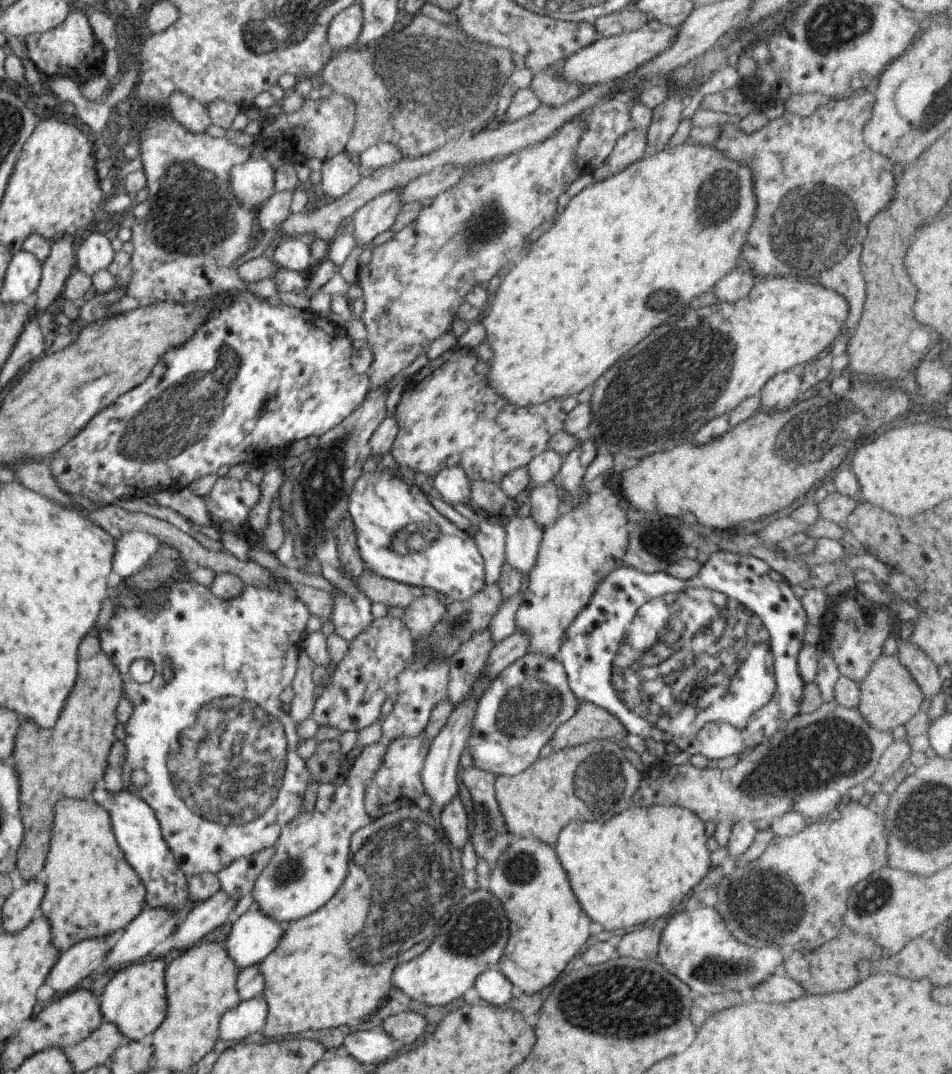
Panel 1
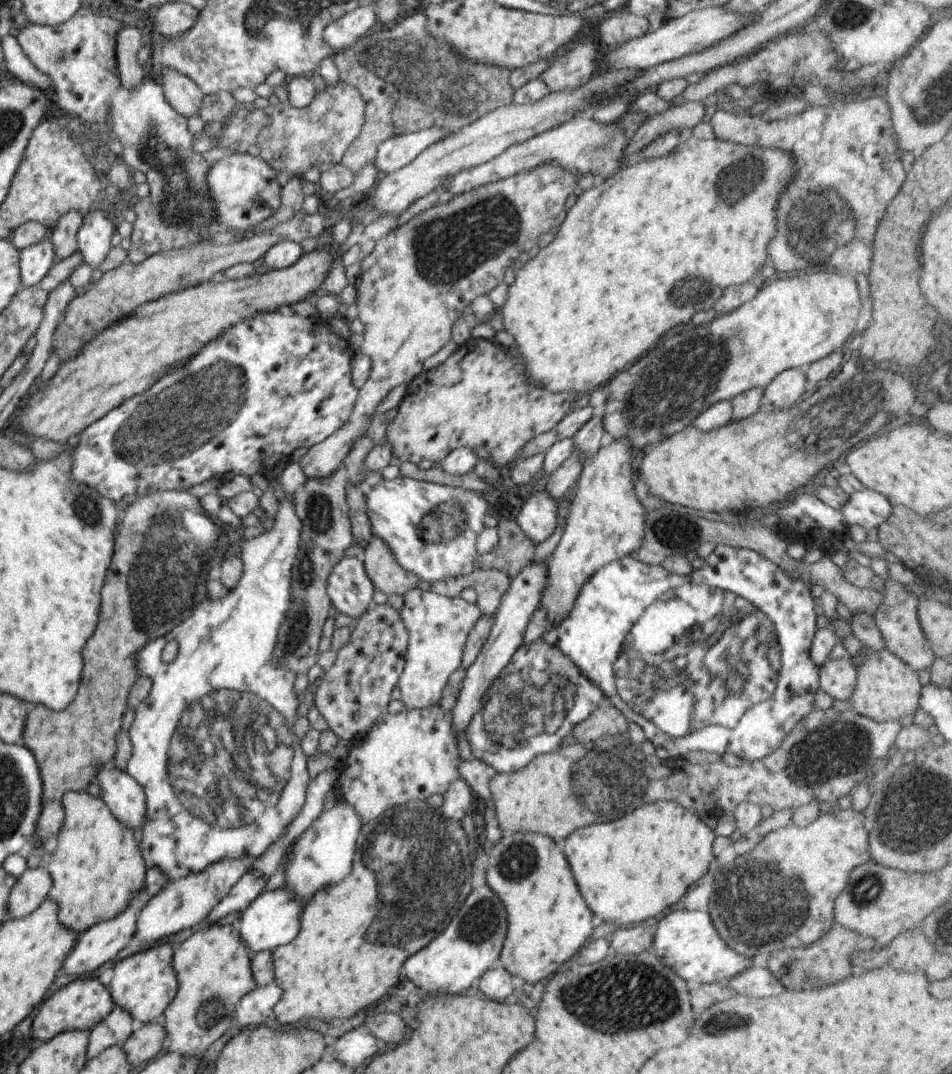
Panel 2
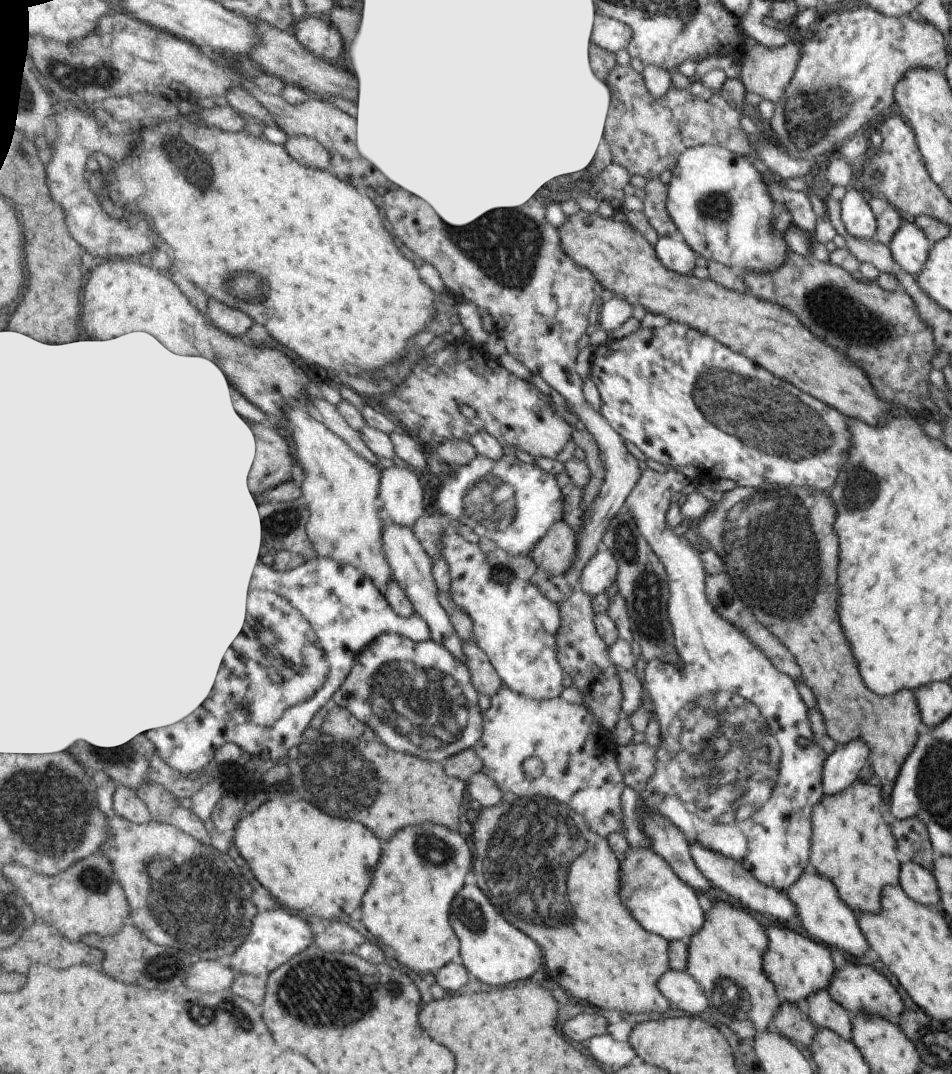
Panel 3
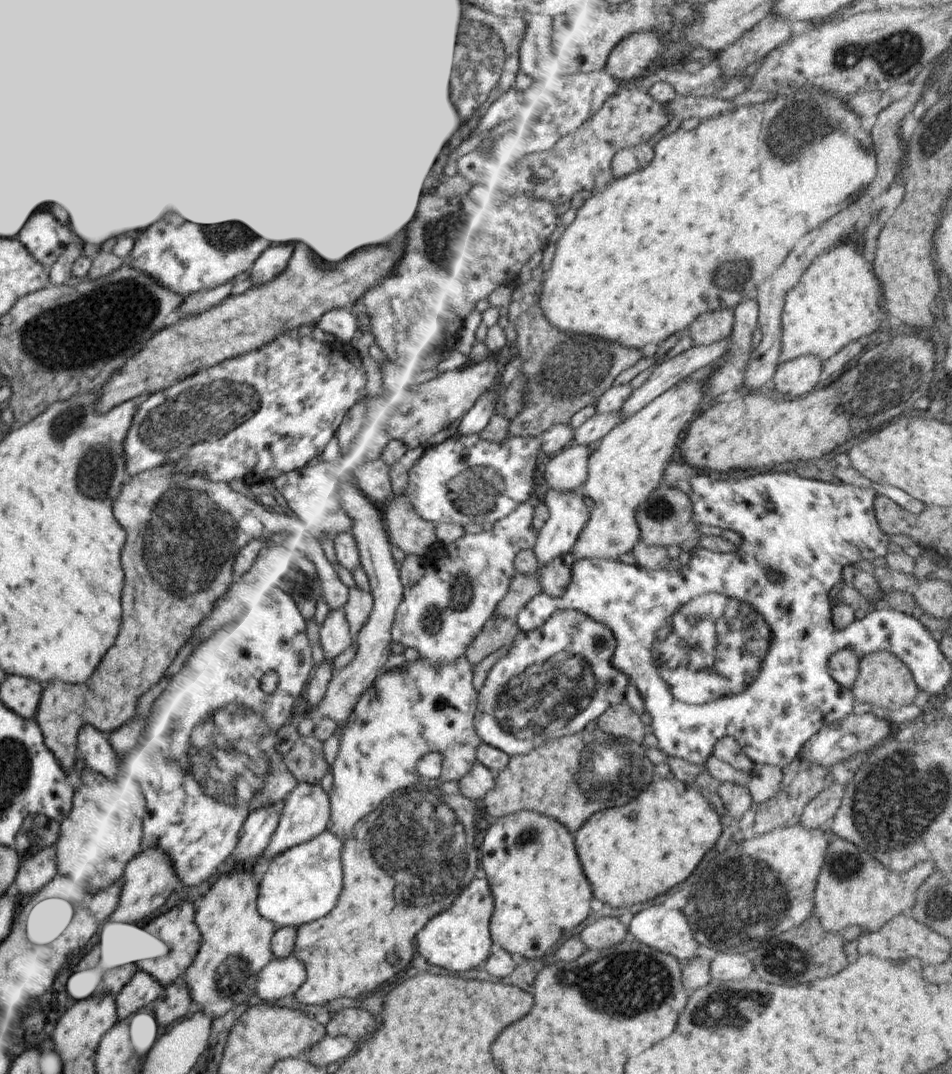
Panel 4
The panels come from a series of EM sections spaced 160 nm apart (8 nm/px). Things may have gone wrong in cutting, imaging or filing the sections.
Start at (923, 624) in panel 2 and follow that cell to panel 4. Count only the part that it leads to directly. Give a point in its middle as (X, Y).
(936, 597)

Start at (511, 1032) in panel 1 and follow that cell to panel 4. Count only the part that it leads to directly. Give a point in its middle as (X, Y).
(437, 1034)

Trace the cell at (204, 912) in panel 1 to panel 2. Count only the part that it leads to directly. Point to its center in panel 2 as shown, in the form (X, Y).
(251, 885)

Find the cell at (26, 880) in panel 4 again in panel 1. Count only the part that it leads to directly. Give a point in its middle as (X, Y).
(22, 906)

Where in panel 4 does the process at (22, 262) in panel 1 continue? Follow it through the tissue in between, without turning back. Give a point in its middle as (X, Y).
(47, 238)

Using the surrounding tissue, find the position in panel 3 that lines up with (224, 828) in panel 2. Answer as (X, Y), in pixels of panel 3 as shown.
(727, 828)

